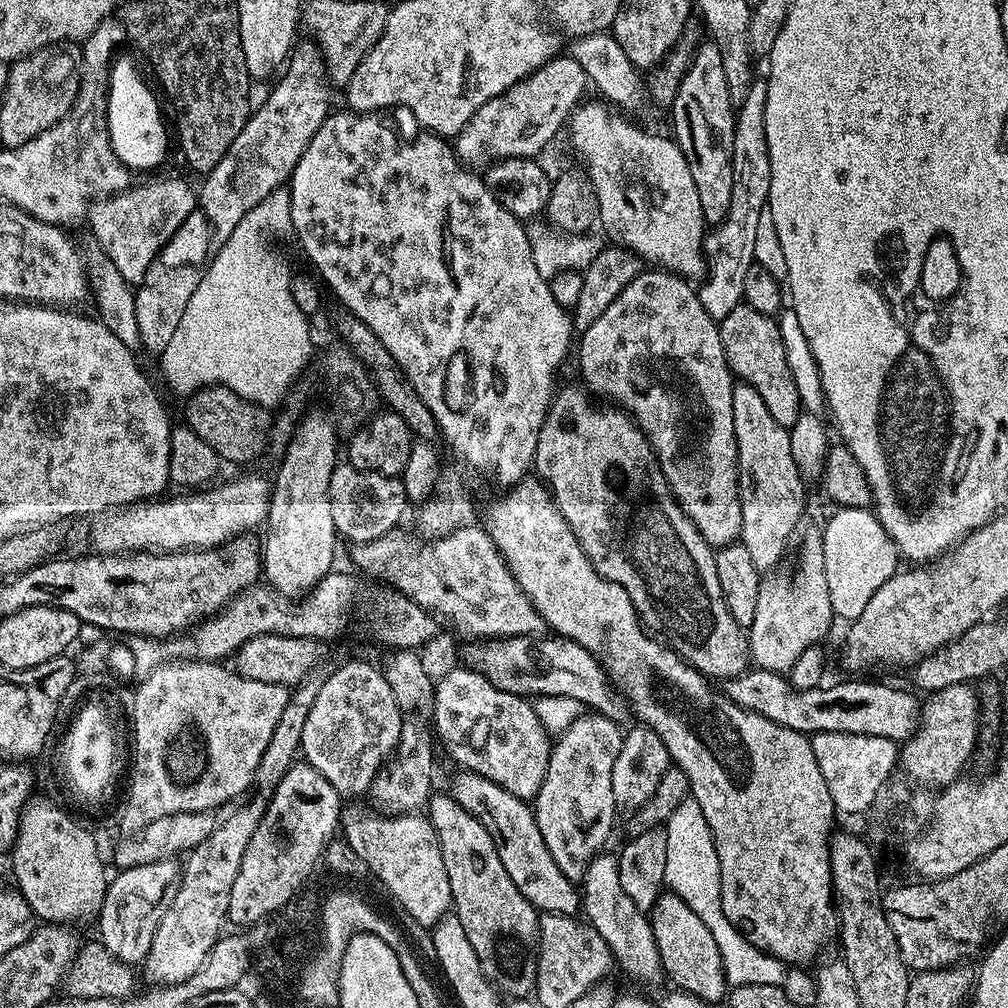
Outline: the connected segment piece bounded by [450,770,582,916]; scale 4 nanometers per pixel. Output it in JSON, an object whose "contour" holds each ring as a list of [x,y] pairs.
{"contour":[[[457,771],[452,780],[450,795],[494,838],[494,850],[498,850],[498,858],[502,858],[502,866],[506,866],[506,874],[510,874],[510,882],[522,890],[522,898],[526,898],[536,908],[537,913],[553,912],[563,916],[576,916],[582,908],[582,892],[579,887],[562,870],[554,858],[550,858],[550,850],[546,850],[546,842],[542,842],[542,830],[538,830],[536,813],[529,801],[519,800],[510,790],[490,782],[490,778],[479,776],[476,772]]]}

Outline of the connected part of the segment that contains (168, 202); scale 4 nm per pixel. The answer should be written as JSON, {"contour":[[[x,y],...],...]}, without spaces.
{"contour":[[[152,180],[149,184],[138,184],[128,187],[125,192],[108,194],[97,199],[89,207],[86,217],[86,224],[92,227],[92,232],[96,235],[93,236],[95,243],[100,244],[102,250],[110,258],[110,262],[118,266],[118,274],[122,274],[122,278],[126,278],[133,286],[138,286],[144,281],[146,270],[152,265],[164,243],[174,235],[178,226],[182,226],[182,222],[186,222],[188,215],[195,210],[197,198],[193,185],[191,188],[184,180]]]}

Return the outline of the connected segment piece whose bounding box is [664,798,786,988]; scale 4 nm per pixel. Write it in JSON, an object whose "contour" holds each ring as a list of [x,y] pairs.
{"contour":[[[694,799],[682,801],[678,810],[674,810],[668,819],[664,883],[667,891],[682,898],[682,902],[686,902],[686,906],[690,906],[690,910],[694,910],[694,914],[706,922],[710,934],[714,934],[714,942],[718,942],[718,954],[722,954],[724,973],[732,988],[783,985],[784,961],[754,946],[728,921],[726,914],[722,914],[718,850],[714,846],[710,826],[706,826],[706,818],[702,818],[702,806],[698,806]]]}

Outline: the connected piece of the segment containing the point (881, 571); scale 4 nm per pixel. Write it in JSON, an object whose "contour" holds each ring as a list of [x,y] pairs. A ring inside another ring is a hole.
{"contour":[[[845,508],[844,532],[840,532],[840,520],[832,516],[828,525],[823,525],[824,557],[826,558],[826,584],[830,586],[832,611],[844,622],[851,622],[866,610],[866,602],[874,590],[886,582],[901,567],[902,557],[896,550],[896,543],[886,534],[875,511],[868,508]]]}

